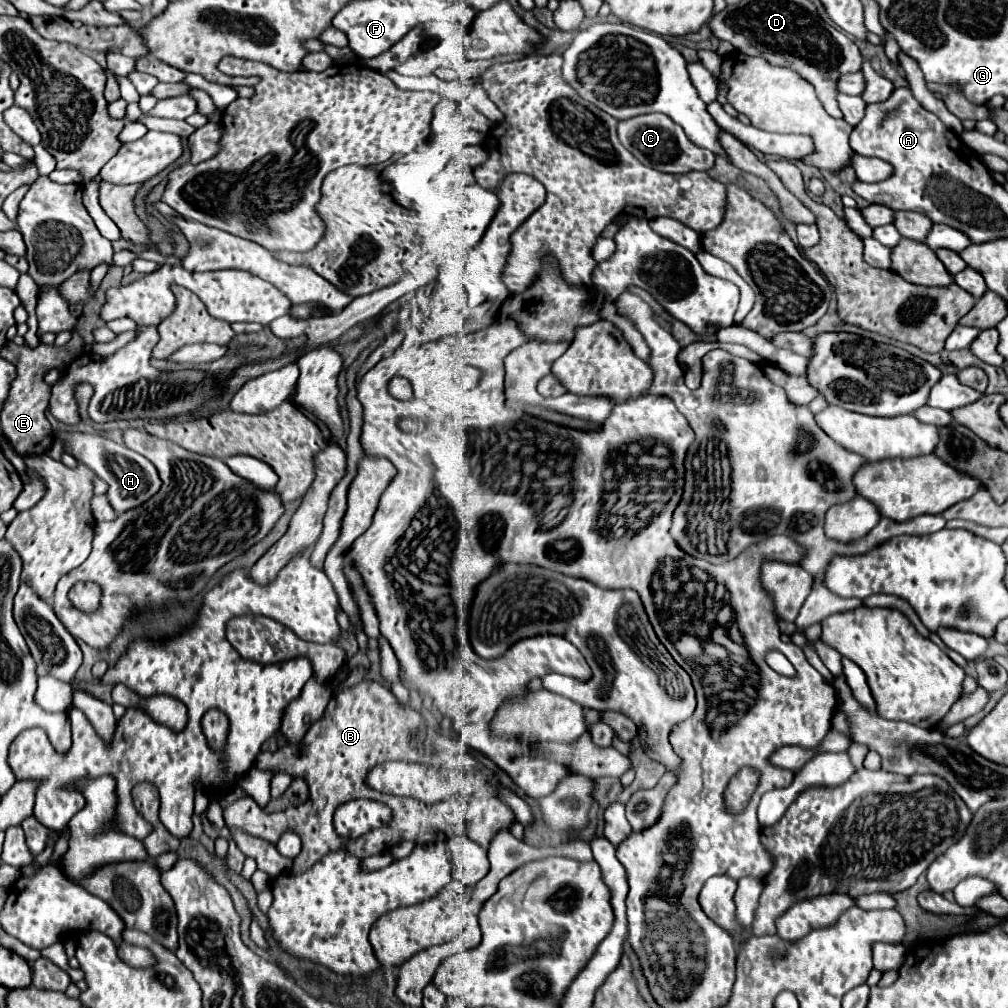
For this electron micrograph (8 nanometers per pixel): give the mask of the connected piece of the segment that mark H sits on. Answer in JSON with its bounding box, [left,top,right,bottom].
[57,431,161,513]

